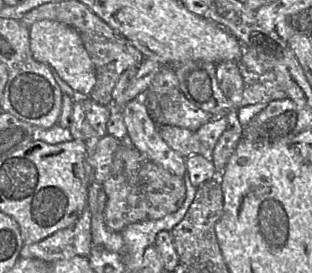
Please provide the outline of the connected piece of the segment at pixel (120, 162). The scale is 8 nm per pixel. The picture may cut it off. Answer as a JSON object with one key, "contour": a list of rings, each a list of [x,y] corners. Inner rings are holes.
{"contour":[[[126,135],[114,154],[112,170],[102,183],[107,196],[104,221],[108,228],[122,232],[129,224],[157,220],[177,211],[186,196],[184,178],[178,177],[156,164],[136,149]]]}

